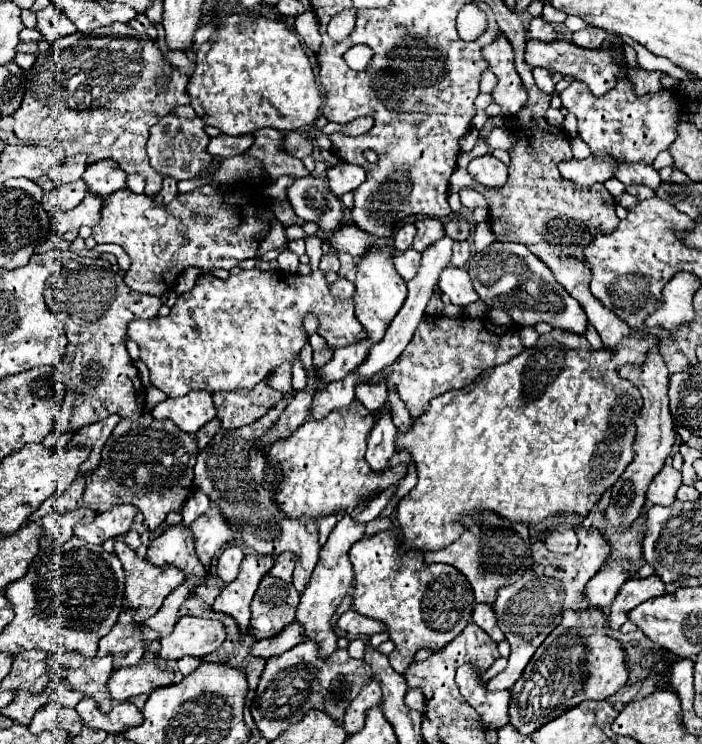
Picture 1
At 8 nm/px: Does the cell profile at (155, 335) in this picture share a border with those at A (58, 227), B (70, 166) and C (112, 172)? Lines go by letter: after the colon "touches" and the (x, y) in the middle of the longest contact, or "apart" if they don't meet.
A: apart
B: apart
C: apart

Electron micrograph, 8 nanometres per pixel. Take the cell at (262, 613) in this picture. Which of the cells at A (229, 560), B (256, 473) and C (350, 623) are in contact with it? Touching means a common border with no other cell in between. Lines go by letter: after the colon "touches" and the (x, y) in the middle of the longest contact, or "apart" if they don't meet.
A: apart
B: touches (295, 588)
C: apart

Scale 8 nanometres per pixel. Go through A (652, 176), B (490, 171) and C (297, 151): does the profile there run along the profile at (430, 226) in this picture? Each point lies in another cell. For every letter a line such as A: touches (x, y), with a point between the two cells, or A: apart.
A: apart
B: apart
C: apart

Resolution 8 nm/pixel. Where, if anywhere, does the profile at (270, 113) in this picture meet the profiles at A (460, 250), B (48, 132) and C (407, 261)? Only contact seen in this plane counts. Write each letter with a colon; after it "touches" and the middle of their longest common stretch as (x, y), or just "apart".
A: apart
B: touches (186, 89)
C: apart

